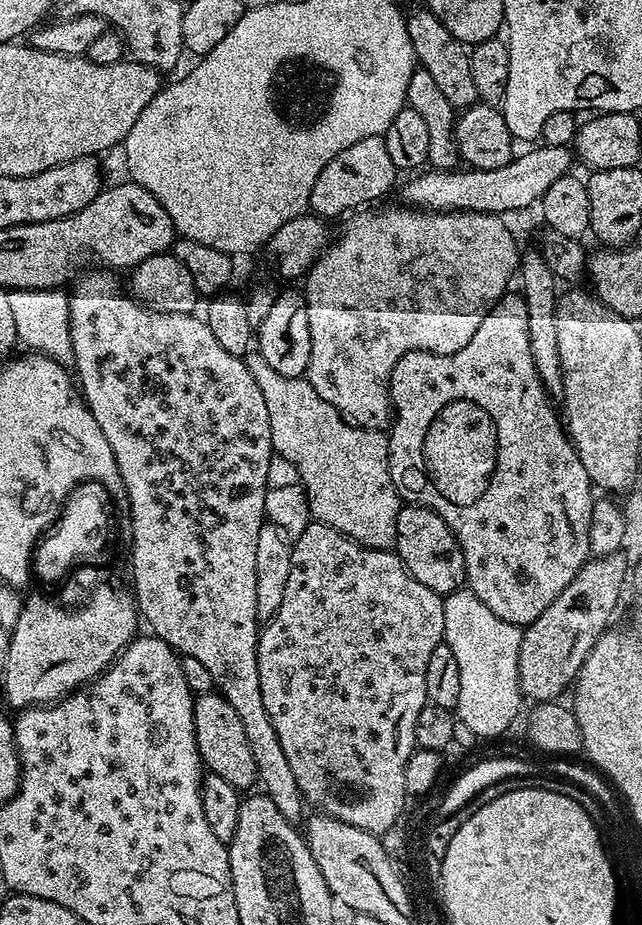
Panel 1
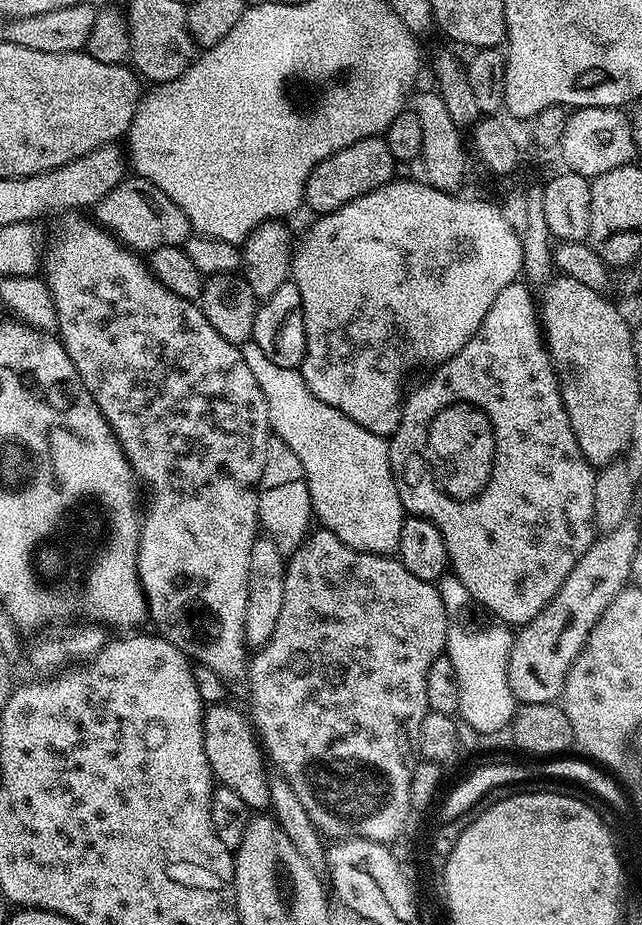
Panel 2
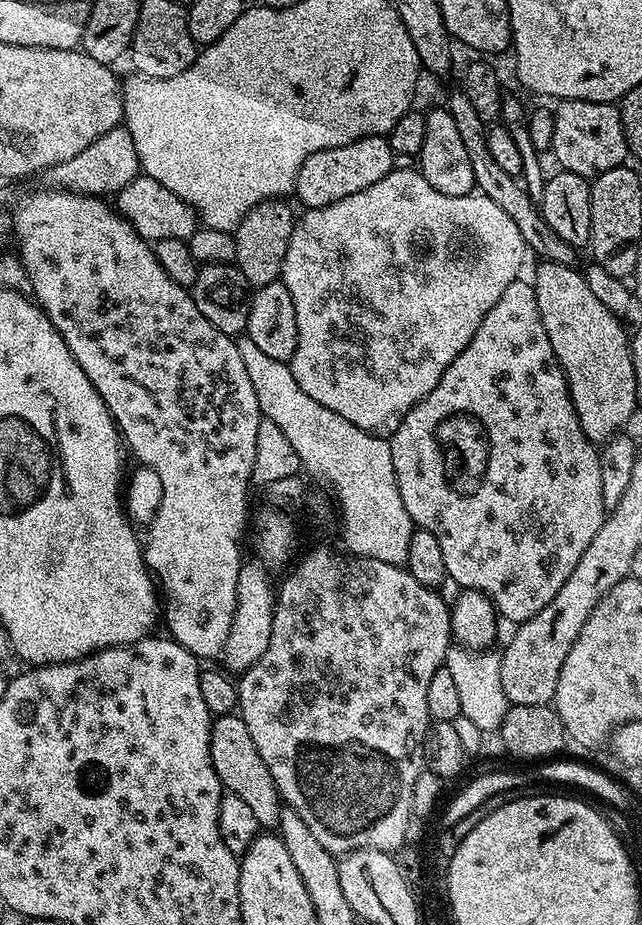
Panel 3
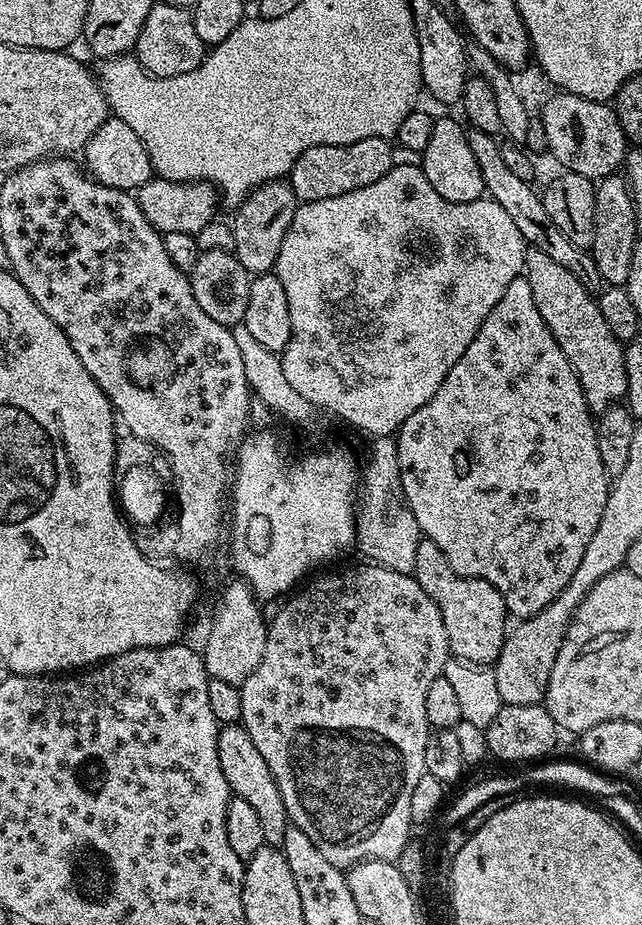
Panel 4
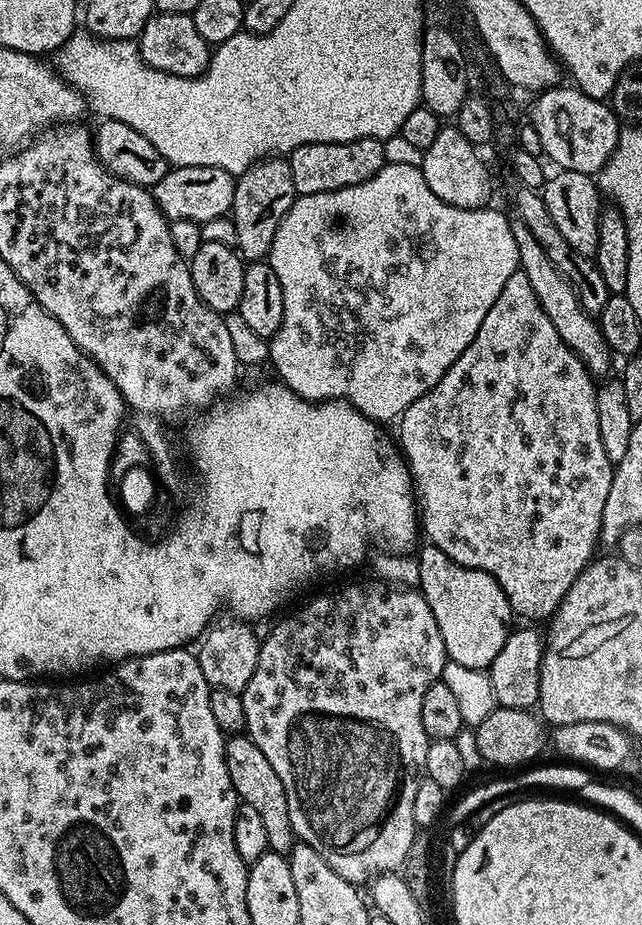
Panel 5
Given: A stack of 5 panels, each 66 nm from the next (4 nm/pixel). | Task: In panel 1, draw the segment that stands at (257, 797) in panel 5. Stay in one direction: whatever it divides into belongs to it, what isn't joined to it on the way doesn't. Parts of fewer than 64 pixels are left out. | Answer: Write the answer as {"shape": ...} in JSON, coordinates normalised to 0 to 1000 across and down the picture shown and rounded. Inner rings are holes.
{"shape":[[[332,746],[304,754],[302,763],[302,798],[308,802],[312,825],[324,835],[340,837],[358,850],[386,854],[391,848],[400,846],[396,815],[389,815],[389,802],[383,802],[383,794],[377,786],[377,776],[364,769],[364,763],[352,759],[352,755]]]}

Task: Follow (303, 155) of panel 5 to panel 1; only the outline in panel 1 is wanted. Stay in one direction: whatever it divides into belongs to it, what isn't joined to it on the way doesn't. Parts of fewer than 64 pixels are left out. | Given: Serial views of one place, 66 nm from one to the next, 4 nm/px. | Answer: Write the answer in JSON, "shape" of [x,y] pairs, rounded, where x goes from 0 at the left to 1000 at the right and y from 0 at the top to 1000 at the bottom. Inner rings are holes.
{"shape":[[[597,147],[570,149],[564,154],[551,154],[551,158],[539,158],[508,179],[502,179],[502,188],[489,196],[489,205],[483,205],[481,226],[500,236],[530,234],[534,229],[553,230],[565,226],[578,216],[592,216],[617,199],[620,183],[607,171],[607,162],[601,162]]]}

